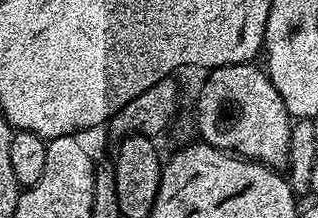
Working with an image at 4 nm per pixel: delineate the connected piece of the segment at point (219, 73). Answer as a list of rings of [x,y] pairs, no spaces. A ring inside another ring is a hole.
[[[237,63],[227,67],[216,67],[202,83],[198,91],[198,131],[201,142],[210,143],[221,151],[229,151],[244,159],[252,159],[266,167],[285,168],[288,159],[288,137],[292,126],[292,116],[284,105],[276,85],[272,85],[269,75],[261,66]]]

